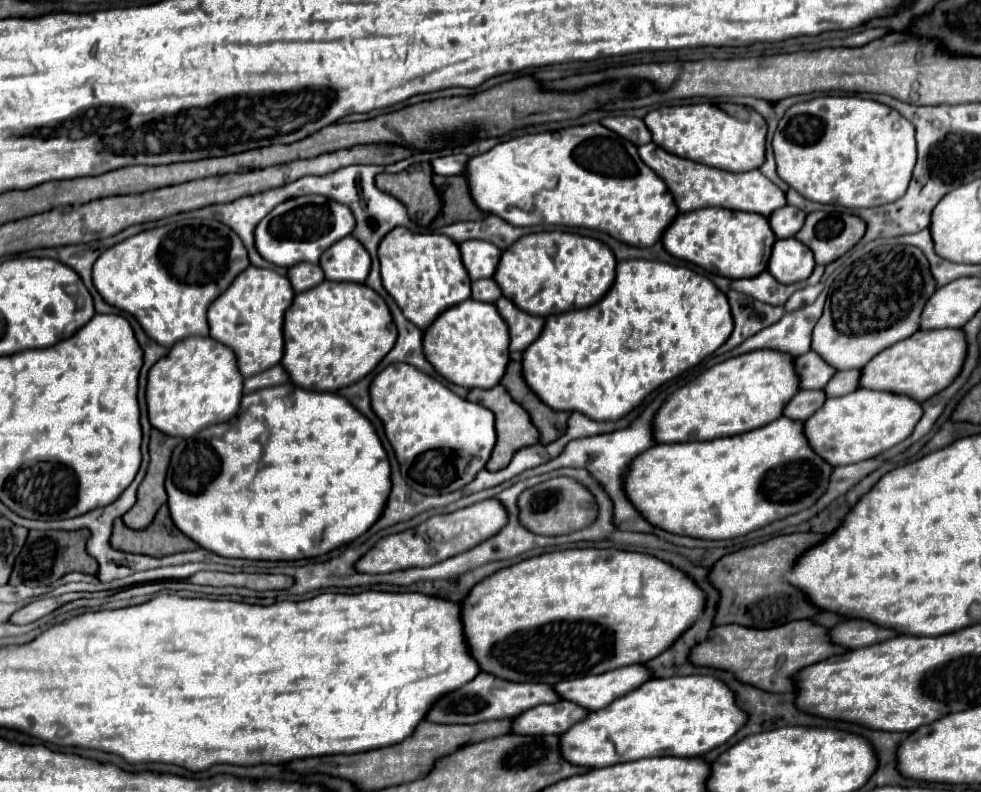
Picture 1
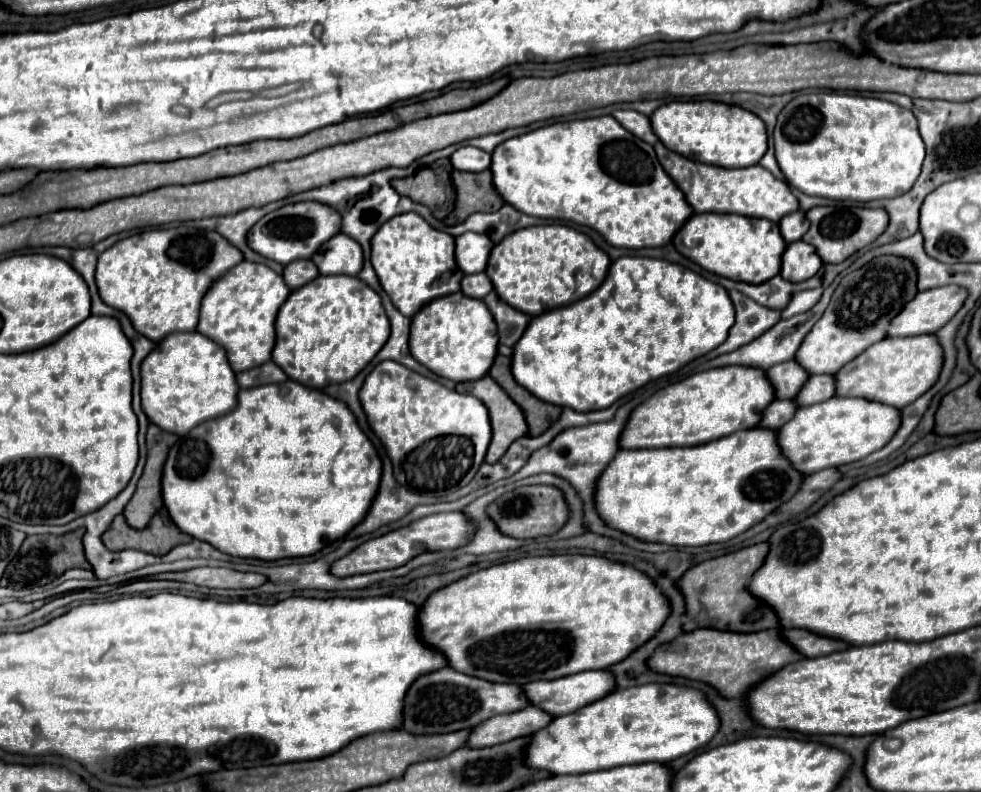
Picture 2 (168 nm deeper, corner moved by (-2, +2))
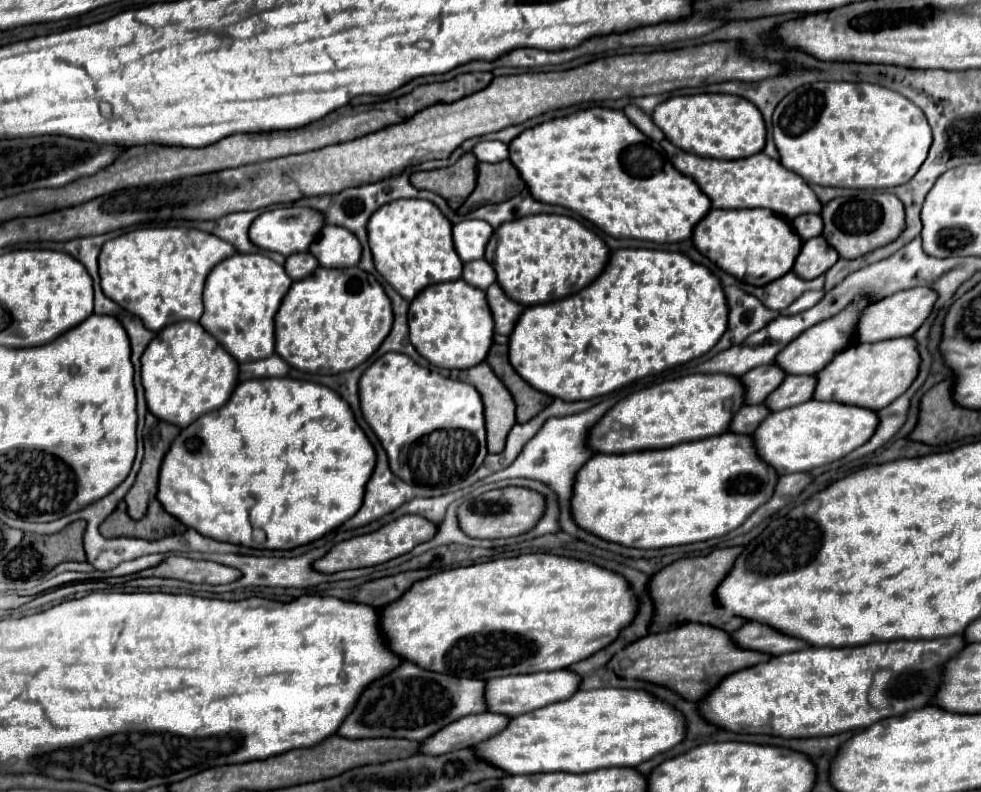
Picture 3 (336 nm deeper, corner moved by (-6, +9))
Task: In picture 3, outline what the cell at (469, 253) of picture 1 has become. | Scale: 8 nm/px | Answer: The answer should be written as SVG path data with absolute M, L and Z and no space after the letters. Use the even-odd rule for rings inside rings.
M461 221L453 225L453 243L455 251L463 263L483 259L487 241L491 239L493 229L487 221Z

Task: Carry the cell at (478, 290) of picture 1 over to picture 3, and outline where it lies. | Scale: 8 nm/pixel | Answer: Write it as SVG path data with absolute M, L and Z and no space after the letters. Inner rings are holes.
M483 259L483 261L471 261L465 263L463 267L463 275L461 275L469 285L477 287L477 289L487 289L489 285L493 285L497 281L495 277L495 269L491 269L491 265Z

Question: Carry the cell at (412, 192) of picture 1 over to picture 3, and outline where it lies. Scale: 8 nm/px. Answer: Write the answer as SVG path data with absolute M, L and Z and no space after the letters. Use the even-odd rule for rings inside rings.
M473 153L461 155L455 165L433 171L419 171L411 175L411 185L441 195L451 209L459 209L475 187L475 157Z

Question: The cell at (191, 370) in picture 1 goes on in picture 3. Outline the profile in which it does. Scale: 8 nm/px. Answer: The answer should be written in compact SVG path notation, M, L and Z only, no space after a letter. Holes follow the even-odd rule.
M181 321L159 331L141 357L141 381L149 411L177 427L187 427L203 413L223 407L239 377L239 363L199 323Z

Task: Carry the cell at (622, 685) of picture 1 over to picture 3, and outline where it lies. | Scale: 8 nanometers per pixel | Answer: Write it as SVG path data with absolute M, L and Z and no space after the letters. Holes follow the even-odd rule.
M561 669L555 673L529 673L529 675L511 675L511 677L497 677L495 681L487 683L487 707L489 711L499 711L509 717L517 717L523 713L531 713L545 705L553 705L559 701L567 701L573 697L581 687L581 675L569 669Z

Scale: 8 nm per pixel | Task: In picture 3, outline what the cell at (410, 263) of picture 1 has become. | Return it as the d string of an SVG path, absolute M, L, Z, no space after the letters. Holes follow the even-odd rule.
M403 199L379 207L367 225L367 233L377 271L407 301L413 301L429 285L461 279L463 263L453 247L451 223L429 201Z

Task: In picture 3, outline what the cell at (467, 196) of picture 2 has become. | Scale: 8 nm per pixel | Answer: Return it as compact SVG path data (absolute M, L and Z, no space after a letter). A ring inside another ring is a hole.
M511 161L501 163L479 163L477 165L477 185L473 193L467 197L465 205L459 209L461 215L469 213L475 207L487 203L503 203L525 189L523 179L517 169L513 169Z

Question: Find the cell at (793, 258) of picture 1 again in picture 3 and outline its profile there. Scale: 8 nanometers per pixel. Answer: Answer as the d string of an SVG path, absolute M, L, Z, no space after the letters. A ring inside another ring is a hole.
M819 235L803 241L803 247L793 265L793 273L803 279L815 279L823 275L837 259L839 255L835 253L835 249L831 249L831 245L827 245L827 241Z

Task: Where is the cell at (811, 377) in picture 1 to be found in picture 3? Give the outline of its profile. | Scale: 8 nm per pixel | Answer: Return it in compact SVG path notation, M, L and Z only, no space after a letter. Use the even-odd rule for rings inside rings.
M761 365L759 369L751 369L751 373L745 373L741 377L745 389L747 389L747 405L765 401L769 397L769 393L775 391L775 387L779 387L785 379L785 371L777 365Z

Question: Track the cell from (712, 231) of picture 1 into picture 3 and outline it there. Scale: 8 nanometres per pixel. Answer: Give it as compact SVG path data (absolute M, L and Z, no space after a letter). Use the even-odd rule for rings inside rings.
M711 209L693 229L693 243L723 271L751 283L765 285L791 271L801 249L801 239L791 229L791 221L769 209Z

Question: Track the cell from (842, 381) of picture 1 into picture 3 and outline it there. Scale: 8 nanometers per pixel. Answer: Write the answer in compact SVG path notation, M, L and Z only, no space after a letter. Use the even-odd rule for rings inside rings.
M787 375L783 379L783 387L777 387L767 397L767 405L771 405L771 411L781 411L805 403L813 399L815 387L817 387L815 375Z

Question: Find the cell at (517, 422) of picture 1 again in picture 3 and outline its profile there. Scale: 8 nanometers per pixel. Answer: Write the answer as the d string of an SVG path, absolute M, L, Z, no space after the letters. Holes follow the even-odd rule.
M485 361L467 369L465 381L479 391L485 403L487 449L489 453L501 453L505 449L505 439L515 425L515 401Z

